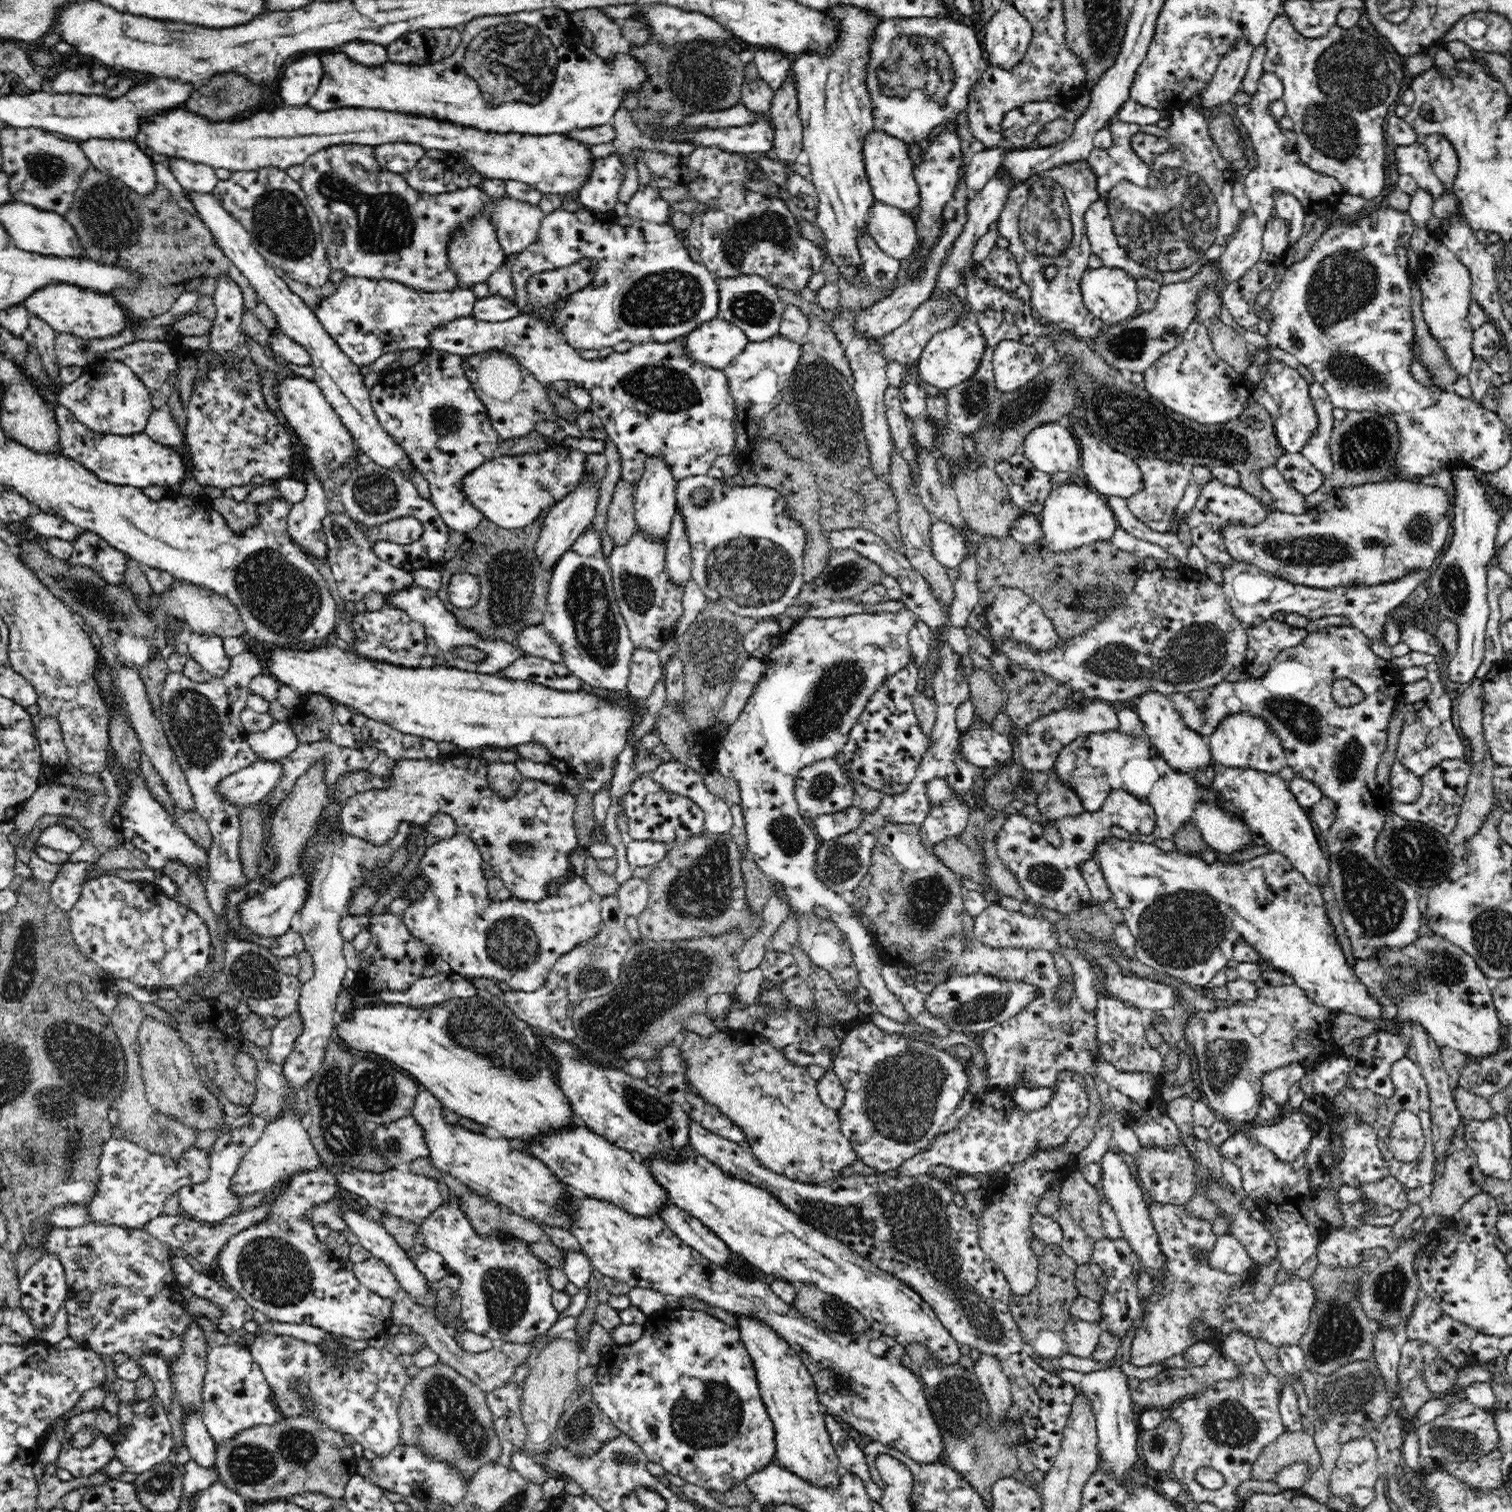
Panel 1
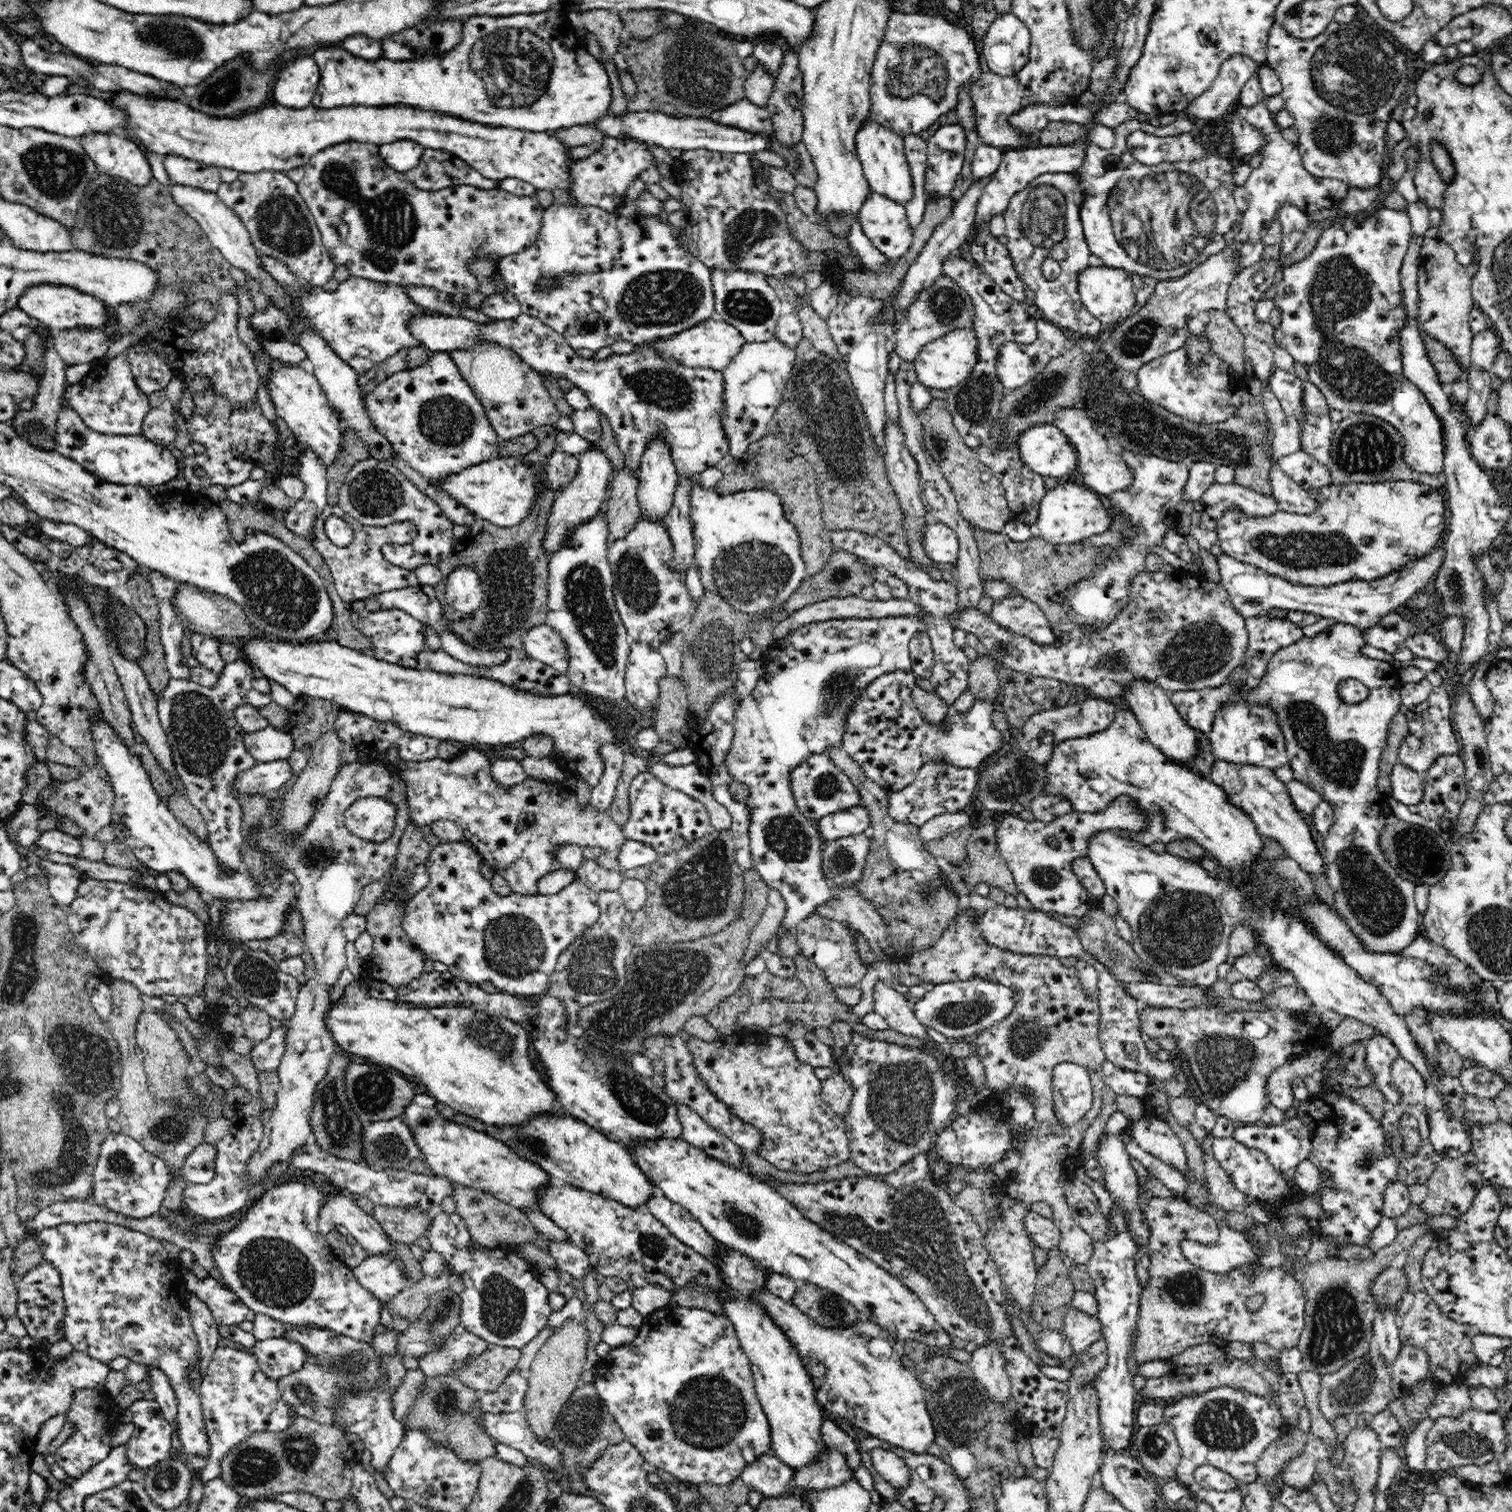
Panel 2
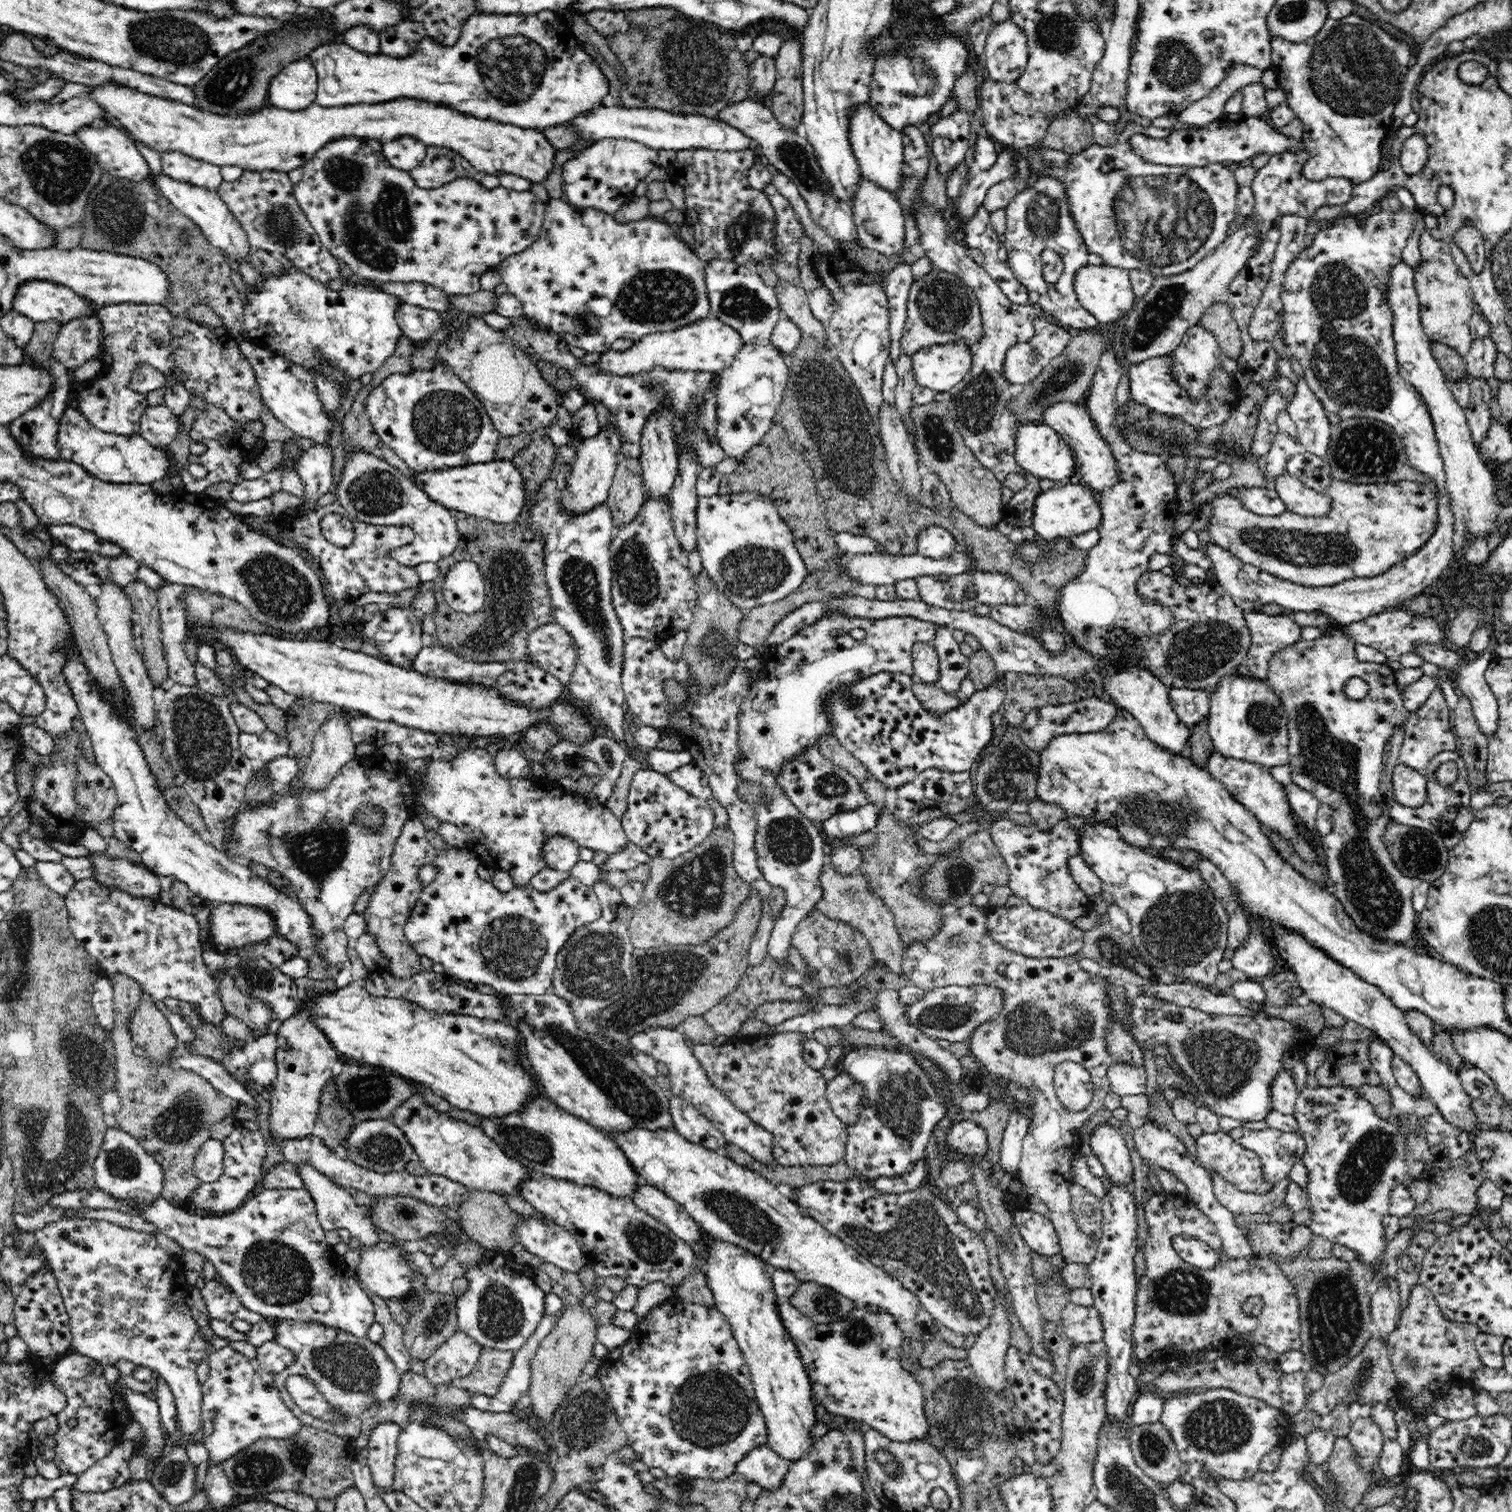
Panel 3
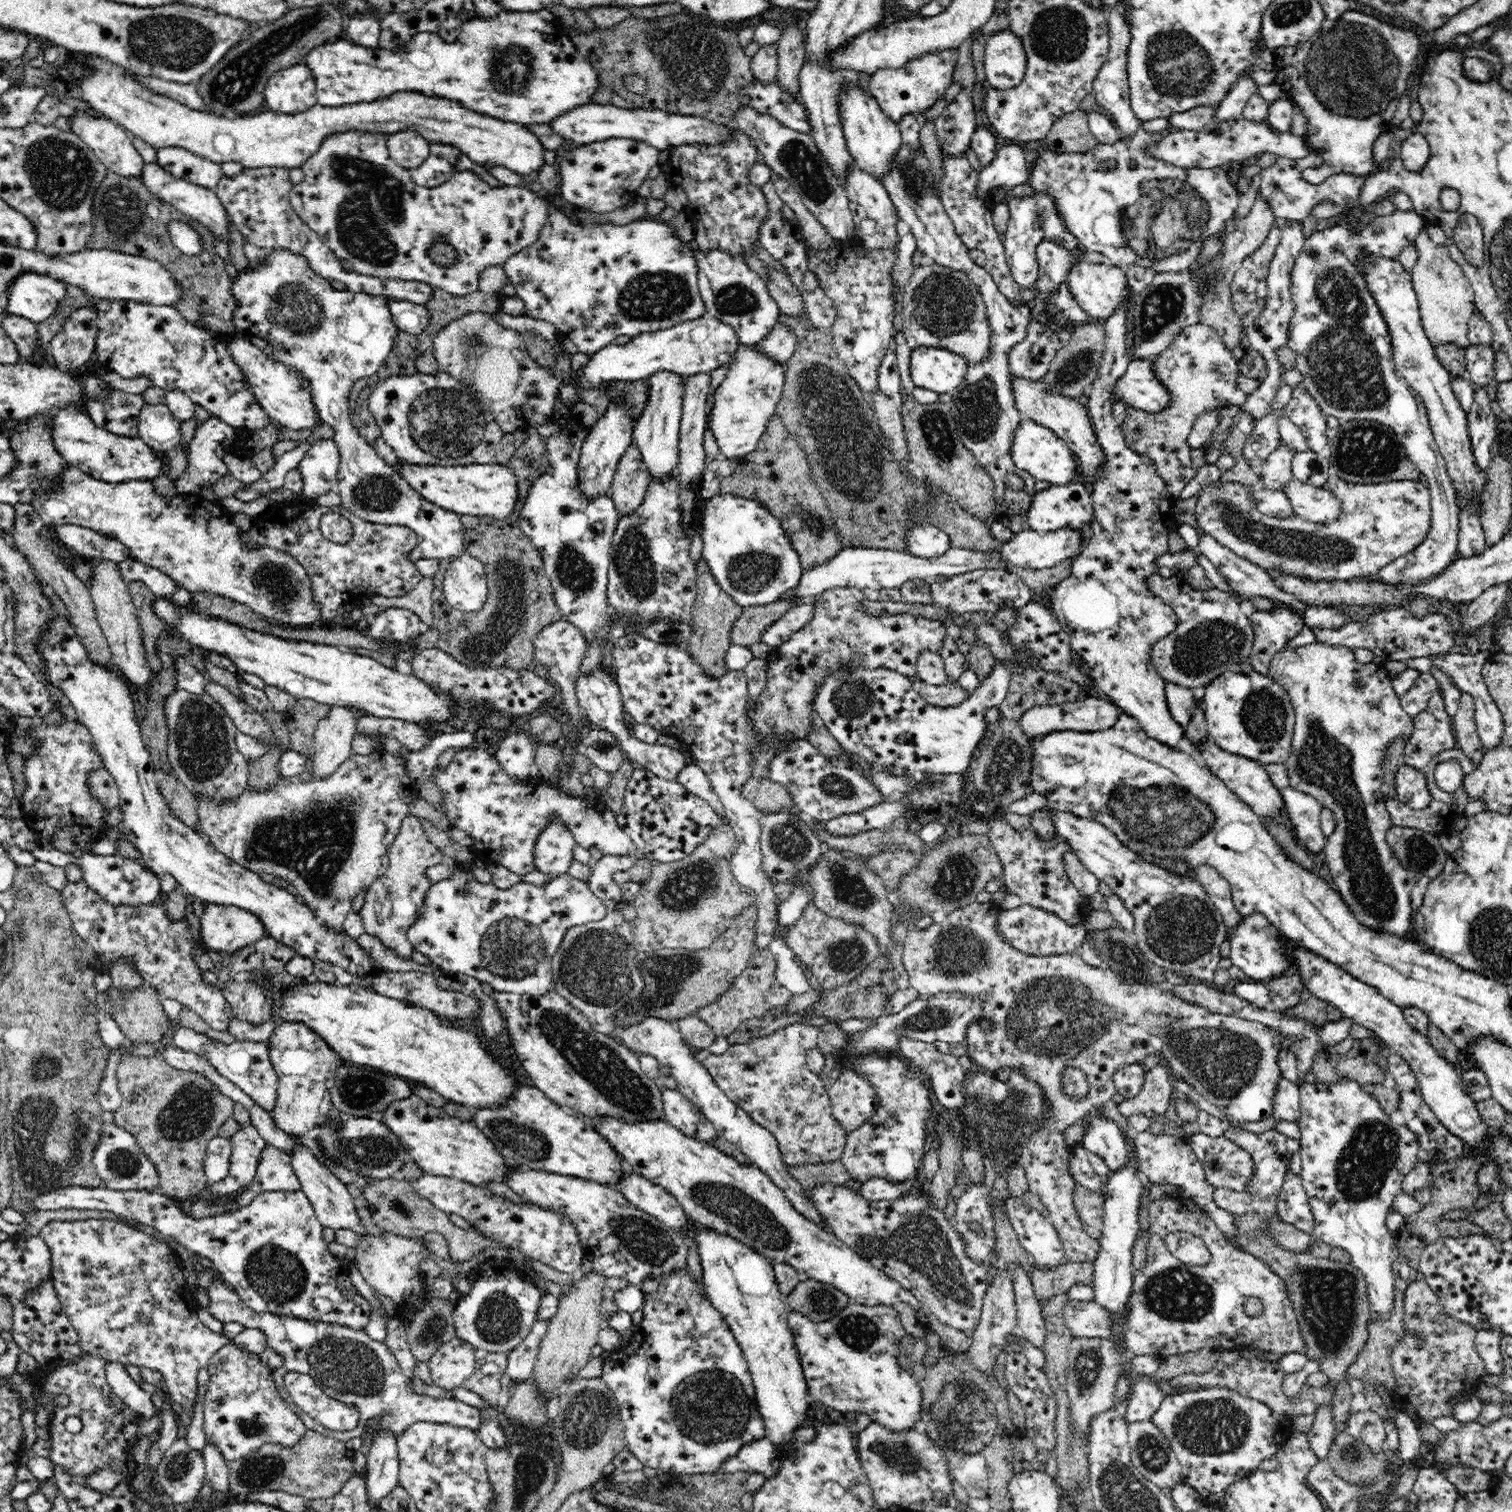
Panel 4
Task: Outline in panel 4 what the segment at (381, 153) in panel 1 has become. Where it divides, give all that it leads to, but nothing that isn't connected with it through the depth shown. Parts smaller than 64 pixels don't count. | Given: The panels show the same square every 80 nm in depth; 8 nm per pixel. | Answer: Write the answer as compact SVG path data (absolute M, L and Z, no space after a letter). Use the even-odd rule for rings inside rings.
M412 130L387 136L386 148L389 151L389 159L409 171L418 168L429 158L430 146L428 140L422 139Z

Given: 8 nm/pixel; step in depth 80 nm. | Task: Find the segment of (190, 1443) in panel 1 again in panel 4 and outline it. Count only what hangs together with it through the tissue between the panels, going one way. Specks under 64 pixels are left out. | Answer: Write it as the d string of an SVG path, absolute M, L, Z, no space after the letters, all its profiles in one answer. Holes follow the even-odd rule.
M94 1218L92 1220L74 1220L74 1222L50 1222L40 1230L39 1236L44 1240L45 1246L49 1248L50 1262L52 1263L50 1281L60 1299L64 1312L72 1323L73 1330L76 1331L77 1344L79 1344L83 1354L100 1357L109 1363L120 1362L124 1365L134 1365L140 1369L148 1368L160 1372L161 1378L166 1382L166 1388L171 1394L170 1400L174 1400L183 1406L183 1416L186 1414L187 1416L194 1416L199 1398L197 1374L202 1368L207 1368L212 1356L232 1339L227 1338L223 1333L213 1332L198 1319L198 1306L195 1305L195 1300L190 1297L190 1286L182 1274L181 1262L167 1242L119 1221L94 1220Z

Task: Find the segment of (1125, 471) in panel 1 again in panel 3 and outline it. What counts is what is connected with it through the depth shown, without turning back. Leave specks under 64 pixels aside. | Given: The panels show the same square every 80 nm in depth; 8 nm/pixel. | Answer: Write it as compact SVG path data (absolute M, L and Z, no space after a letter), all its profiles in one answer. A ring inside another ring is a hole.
M1060 402L1044 411L1040 422L1054 428L1056 432L1069 444L1076 459L1082 483L1095 492L1108 490L1119 483L1119 465L1112 454L1109 444L1103 439L1095 427L1084 403Z

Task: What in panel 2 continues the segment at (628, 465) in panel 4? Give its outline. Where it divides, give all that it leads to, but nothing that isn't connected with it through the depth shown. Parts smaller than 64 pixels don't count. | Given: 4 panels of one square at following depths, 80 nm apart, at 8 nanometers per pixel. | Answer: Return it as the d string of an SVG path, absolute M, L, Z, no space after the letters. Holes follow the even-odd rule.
M622 468L613 475L610 483L606 520L611 540L623 539L640 519L637 502L638 478L633 478Z

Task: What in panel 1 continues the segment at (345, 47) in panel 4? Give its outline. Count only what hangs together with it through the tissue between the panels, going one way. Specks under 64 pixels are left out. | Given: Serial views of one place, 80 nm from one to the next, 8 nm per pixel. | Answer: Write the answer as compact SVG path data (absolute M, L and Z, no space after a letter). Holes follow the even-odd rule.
M548 6L548 8L514 13L509 19L502 14L476 17L460 28L461 42L456 50L432 64L400 64L388 61L377 67L364 68L362 64L352 64L352 60L346 60L344 54L342 56L318 54L324 60L324 66L332 74L336 72L342 74L342 84L332 84L332 82L328 84L326 80L322 80L316 96L312 96L310 104L307 105L318 112L344 107L376 110L380 108L382 111L392 110L400 114L426 116L465 128L499 134L516 132L536 136L564 135L580 128L614 125L614 112L621 106L628 90L637 90L636 94L643 90L643 86L647 83L647 69L629 53L616 54L613 62L608 65L594 50L582 43L579 28L570 20L570 13L562 8ZM508 20L533 26L544 36L548 36L558 55L558 68L548 96L538 104L531 105L512 100L512 102L502 102L496 108L490 108L482 96L478 82L464 71L464 52L476 34L488 28L491 30L502 28Z

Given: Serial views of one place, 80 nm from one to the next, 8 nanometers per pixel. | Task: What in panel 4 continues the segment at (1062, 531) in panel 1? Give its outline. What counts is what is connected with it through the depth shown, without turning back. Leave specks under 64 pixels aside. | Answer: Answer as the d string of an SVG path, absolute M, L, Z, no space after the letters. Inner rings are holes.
M1070 483L1051 485L1038 491L1032 499L1031 508L1027 512L1027 521L1032 530L1048 534L1058 530L1081 530L1084 525L1091 524L1095 513L1091 501L1090 485L1086 483Z

